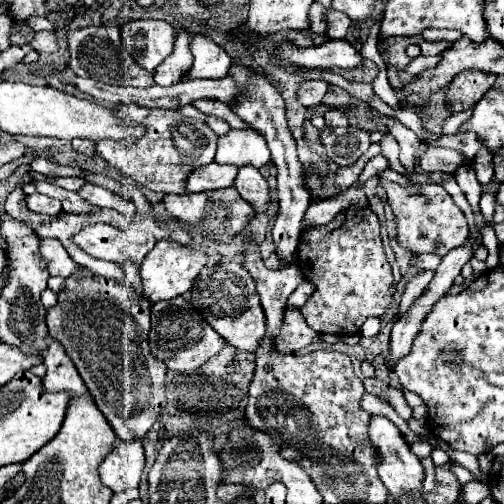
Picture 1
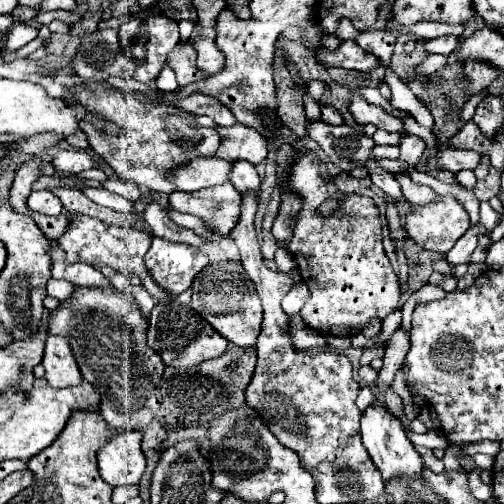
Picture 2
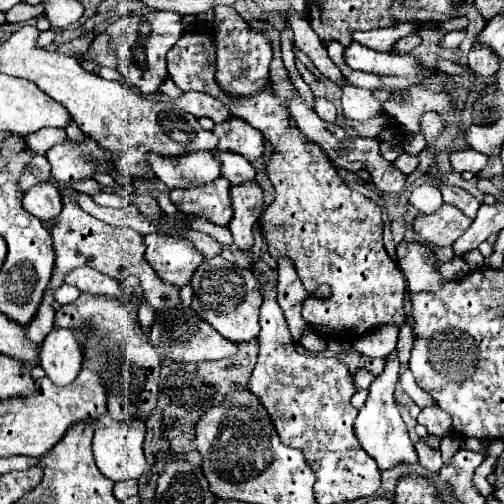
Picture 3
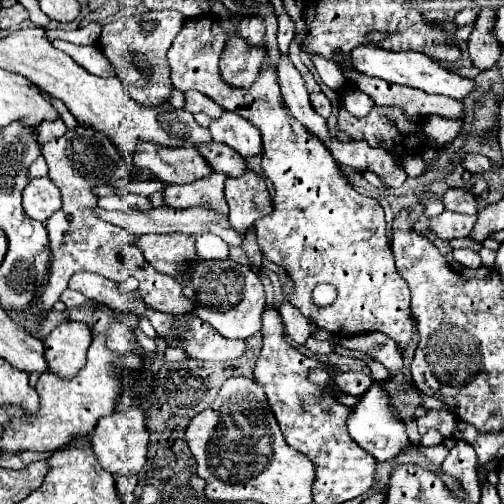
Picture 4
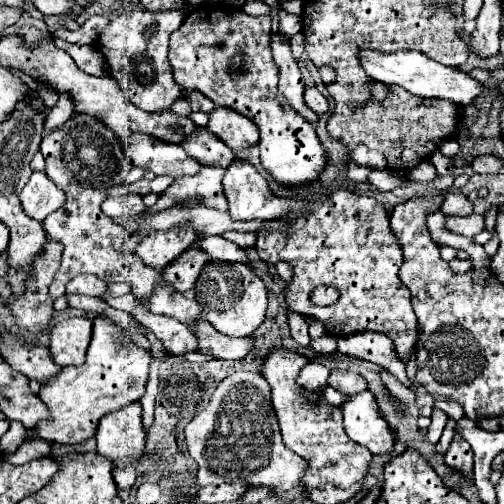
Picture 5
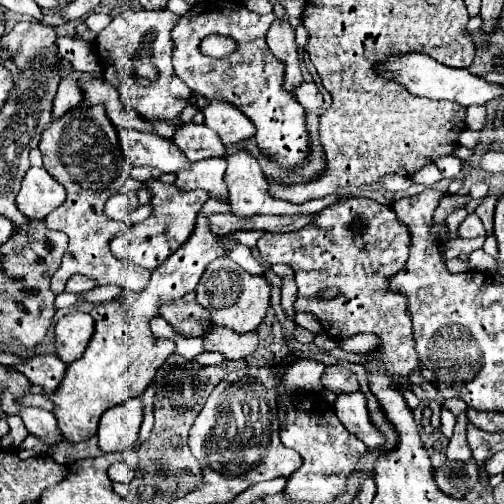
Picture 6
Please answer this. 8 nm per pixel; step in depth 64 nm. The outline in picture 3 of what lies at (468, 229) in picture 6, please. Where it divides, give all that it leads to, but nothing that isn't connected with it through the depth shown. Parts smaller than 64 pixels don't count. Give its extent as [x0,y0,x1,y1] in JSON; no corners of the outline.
[412,202,472,248]

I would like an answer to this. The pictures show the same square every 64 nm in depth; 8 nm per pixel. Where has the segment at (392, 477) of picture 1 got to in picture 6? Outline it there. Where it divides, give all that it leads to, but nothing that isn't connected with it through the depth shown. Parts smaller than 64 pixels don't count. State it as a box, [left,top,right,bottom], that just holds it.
[334,392,386,448]

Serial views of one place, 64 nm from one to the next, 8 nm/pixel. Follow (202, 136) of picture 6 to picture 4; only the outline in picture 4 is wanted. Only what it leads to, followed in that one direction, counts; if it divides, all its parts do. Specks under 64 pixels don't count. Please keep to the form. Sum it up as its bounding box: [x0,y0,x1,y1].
[200,144,248,178]

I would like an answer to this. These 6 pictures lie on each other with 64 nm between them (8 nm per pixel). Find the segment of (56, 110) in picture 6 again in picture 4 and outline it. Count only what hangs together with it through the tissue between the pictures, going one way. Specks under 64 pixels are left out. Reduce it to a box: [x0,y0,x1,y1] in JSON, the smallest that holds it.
[38,120,66,146]

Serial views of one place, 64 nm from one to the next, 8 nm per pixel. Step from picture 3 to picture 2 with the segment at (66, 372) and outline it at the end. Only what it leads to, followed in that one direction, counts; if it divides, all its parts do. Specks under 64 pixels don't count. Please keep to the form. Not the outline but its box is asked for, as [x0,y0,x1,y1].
[42,334,82,388]

